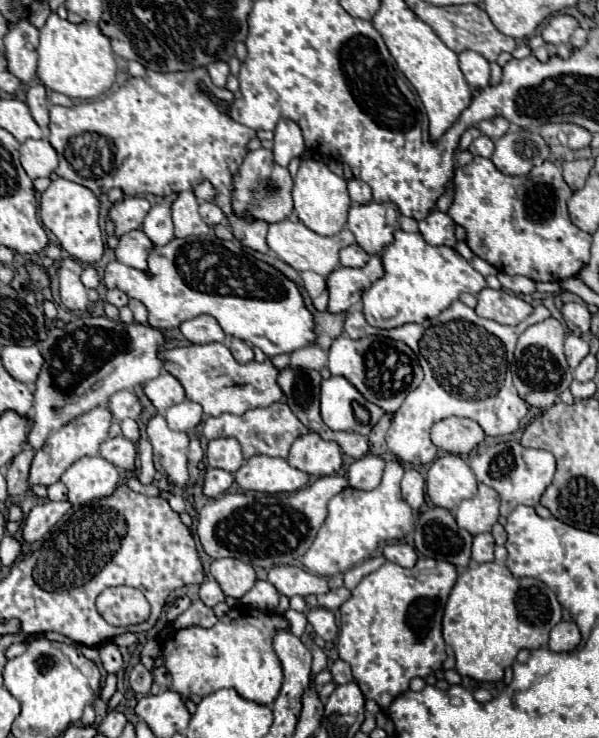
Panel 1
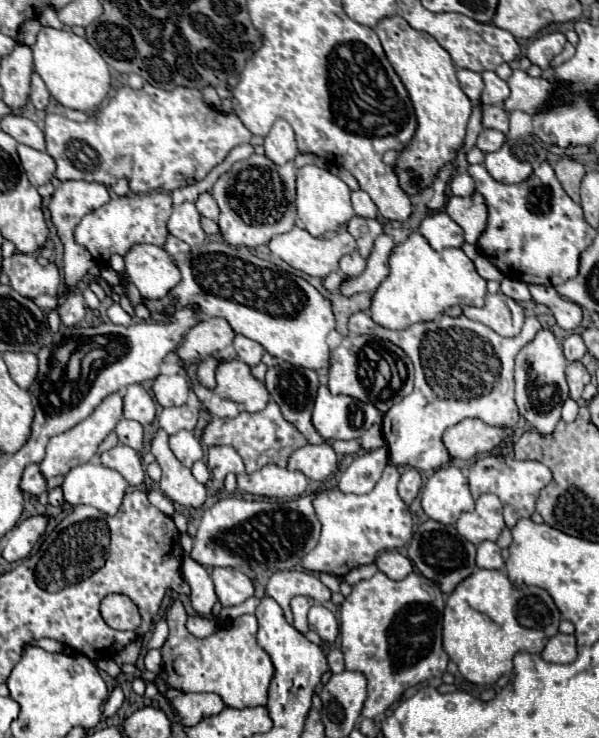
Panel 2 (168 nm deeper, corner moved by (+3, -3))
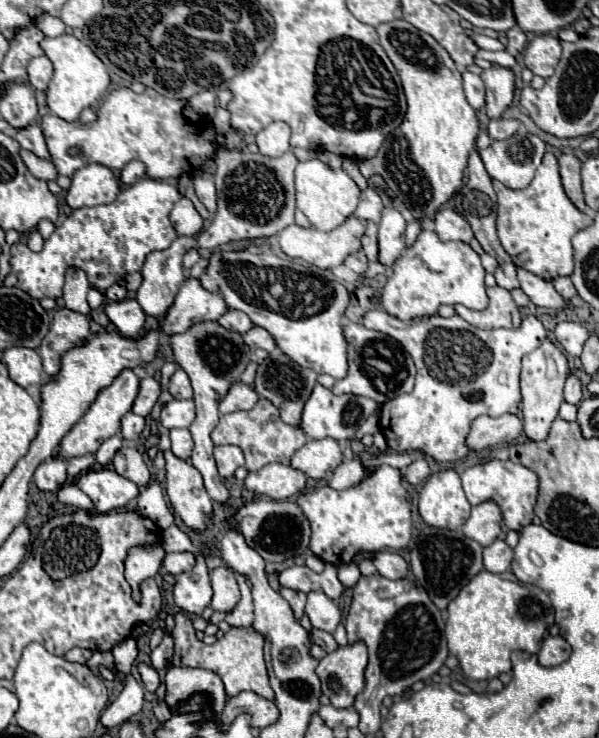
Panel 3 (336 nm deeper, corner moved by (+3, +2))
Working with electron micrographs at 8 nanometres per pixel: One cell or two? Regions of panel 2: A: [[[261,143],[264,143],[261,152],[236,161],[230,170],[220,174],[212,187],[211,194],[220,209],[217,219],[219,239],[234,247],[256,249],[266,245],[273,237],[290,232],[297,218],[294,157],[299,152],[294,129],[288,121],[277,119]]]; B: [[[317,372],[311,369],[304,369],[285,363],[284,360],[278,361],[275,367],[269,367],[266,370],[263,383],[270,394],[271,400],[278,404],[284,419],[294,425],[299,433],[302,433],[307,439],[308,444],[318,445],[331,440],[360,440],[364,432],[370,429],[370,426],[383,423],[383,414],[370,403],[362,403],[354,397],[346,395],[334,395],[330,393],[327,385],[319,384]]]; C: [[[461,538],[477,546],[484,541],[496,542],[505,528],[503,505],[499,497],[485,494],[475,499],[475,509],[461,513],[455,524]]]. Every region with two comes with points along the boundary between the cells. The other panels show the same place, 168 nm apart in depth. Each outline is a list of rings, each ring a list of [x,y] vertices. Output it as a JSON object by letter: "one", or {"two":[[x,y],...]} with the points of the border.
{"A":{"two":[[261,152],[278,165],[290,159],[293,160]]},"B":{"two":[[319,384],[312,404],[310,419],[315,431],[325,441]]},"C":"one"}

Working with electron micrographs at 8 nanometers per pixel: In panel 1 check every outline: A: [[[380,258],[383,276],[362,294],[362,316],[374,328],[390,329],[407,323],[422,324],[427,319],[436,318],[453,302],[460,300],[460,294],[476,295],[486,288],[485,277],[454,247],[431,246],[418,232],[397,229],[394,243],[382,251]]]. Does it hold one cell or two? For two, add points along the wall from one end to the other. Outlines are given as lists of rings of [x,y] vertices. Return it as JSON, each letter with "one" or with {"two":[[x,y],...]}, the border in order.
{"A":"one"}

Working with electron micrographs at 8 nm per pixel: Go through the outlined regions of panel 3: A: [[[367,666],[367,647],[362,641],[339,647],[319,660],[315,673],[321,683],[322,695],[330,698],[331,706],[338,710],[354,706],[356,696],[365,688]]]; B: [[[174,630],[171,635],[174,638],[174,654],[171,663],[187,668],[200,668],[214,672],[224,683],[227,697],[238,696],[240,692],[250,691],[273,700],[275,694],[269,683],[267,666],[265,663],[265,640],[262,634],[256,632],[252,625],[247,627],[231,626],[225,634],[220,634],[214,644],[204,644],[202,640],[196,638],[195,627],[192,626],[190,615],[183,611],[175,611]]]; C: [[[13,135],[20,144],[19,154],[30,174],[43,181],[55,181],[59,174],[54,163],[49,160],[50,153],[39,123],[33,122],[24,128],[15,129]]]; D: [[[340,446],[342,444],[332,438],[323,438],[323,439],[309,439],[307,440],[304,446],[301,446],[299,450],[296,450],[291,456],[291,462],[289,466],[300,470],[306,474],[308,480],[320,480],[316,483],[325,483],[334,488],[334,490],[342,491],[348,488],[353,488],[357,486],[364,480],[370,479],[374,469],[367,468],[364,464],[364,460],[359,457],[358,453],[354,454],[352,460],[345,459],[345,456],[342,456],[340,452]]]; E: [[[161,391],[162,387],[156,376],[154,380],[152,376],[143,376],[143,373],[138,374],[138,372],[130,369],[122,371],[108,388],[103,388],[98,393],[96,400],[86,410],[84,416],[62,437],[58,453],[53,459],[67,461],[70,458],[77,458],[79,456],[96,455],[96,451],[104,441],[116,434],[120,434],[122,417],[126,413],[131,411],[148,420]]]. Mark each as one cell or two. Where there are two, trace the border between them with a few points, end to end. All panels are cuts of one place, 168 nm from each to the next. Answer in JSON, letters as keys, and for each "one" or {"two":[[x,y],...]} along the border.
{"A":"one","B":"one","C":{"two":[[21,148],[29,149],[40,157],[48,159]]},"D":{"two":[[344,458],[333,470],[330,478],[324,482]]},"E":{"two":[[140,374],[138,377],[137,394],[134,397],[131,410]]}}

